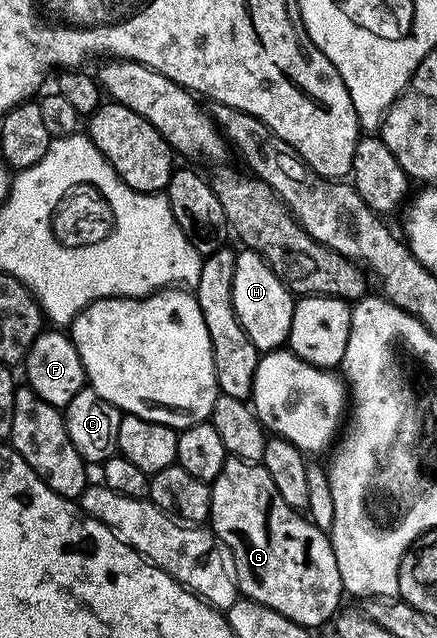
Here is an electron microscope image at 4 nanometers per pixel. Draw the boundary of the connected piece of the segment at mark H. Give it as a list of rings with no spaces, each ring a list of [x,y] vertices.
[[[242,248],[237,253],[236,274],[232,274],[232,306],[236,306],[236,318],[240,318],[240,326],[244,326],[259,353],[281,349],[289,341],[294,302],[285,280],[274,273],[260,253],[251,248]]]

